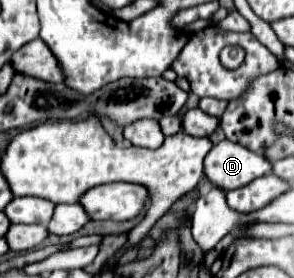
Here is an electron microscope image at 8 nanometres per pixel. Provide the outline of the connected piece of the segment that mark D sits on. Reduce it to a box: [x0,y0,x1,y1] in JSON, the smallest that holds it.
[205,139,271,193]

